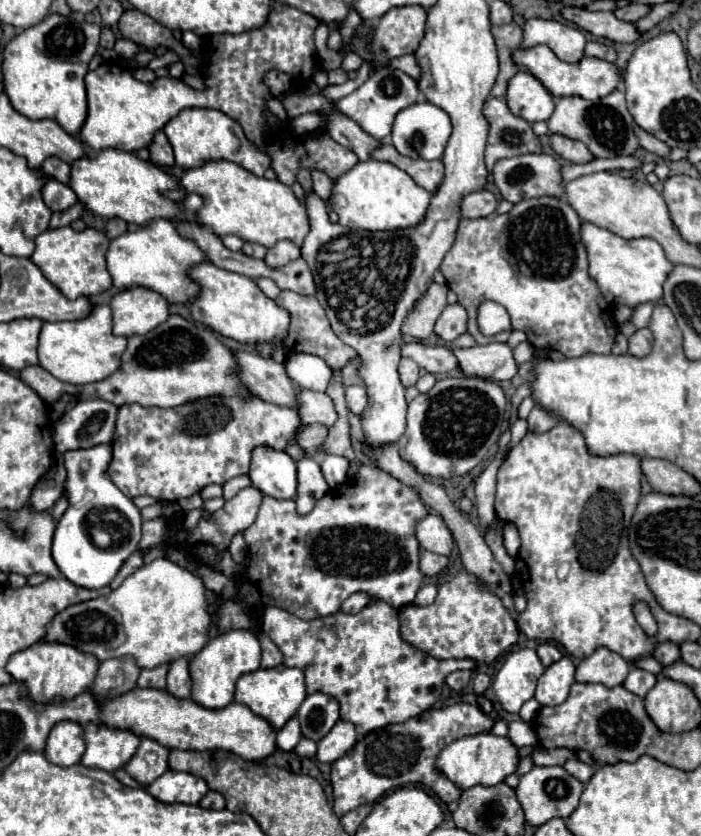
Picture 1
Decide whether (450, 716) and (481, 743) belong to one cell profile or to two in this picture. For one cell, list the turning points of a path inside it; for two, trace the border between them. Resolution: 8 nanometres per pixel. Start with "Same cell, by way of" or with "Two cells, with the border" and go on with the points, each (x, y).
Two cells, with the border (463, 791), (441, 770), (438, 770), (436, 766), (438, 756), (448, 744), (452, 744), (452, 742), (456, 742), (460, 738), (490, 733)

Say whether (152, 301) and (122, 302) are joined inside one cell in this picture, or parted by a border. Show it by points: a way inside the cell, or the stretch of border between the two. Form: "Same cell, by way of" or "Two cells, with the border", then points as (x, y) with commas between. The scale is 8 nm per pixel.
Same cell, by way of (145, 295), (125, 305)

